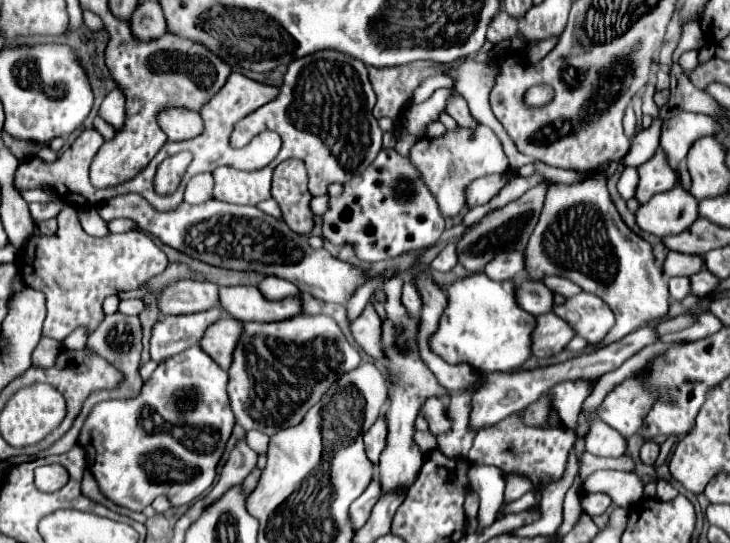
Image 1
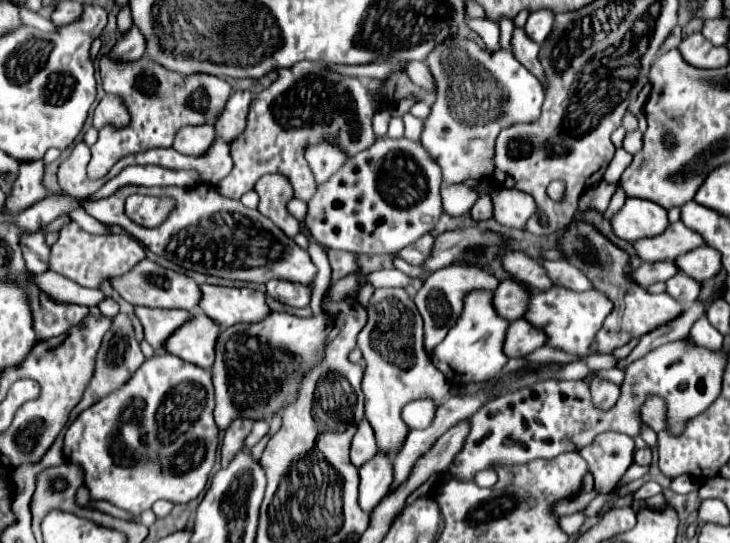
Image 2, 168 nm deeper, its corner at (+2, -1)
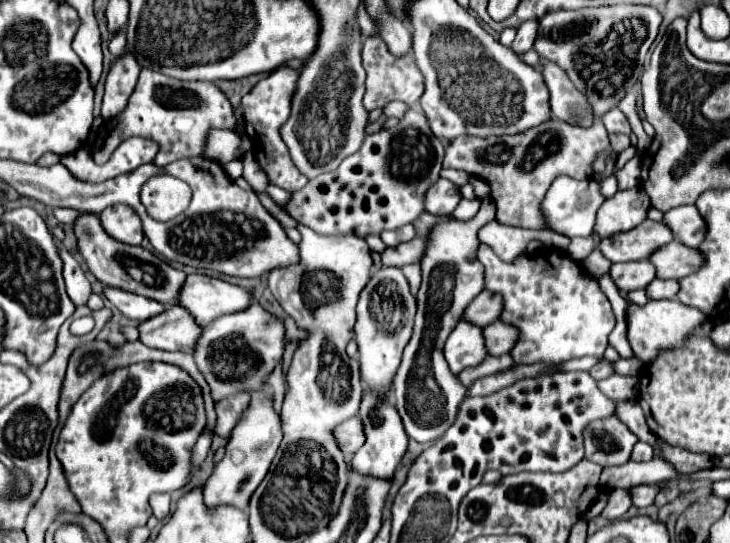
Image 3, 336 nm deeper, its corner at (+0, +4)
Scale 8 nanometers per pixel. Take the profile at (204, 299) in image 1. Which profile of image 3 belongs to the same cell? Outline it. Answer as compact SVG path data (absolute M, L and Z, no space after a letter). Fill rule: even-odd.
M79 215L79 219L75 221L75 233L77 233L77 245L79 245L79 253L83 255L83 259L89 265L89 271L107 287L117 287L129 293L137 293L149 299L155 299L159 303L169 303L169 305L179 305L179 289L183 287L183 281L187 279L187 273L173 269L169 263L157 259L151 251L143 249L143 247L131 247L125 243L119 243L115 239L111 239L101 223L97 215ZM129 271L141 273L141 279L135 279Z

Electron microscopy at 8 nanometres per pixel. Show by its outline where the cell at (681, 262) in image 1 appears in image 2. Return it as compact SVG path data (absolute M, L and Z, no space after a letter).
M643 262L637 270L629 272L629 278L633 278L637 286L647 288L655 282L667 282L677 272L679 270L673 266L673 262Z

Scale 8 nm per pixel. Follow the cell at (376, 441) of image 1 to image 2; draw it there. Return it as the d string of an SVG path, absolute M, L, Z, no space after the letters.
M361 420L357 434L353 436L353 442L351 442L351 452L349 452L351 462L359 468L361 462L367 462L369 458L373 458L375 452L377 452L377 444L375 444L373 428L367 420Z

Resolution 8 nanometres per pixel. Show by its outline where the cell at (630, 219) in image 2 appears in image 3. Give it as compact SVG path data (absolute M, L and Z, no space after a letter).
M641 187L629 191L617 191L599 207L595 231L601 237L611 237L615 233L635 229L643 221L647 221L649 209L651 201Z

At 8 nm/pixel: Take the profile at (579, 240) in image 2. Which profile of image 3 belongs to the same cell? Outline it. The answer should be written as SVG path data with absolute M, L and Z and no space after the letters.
M661 299L661 301L649 301L647 305L635 305L629 303L627 307L627 339L635 351L635 355L649 365L659 349L673 349L681 347L683 339L693 333L697 325L701 325L707 317L695 307L687 307L677 299Z

